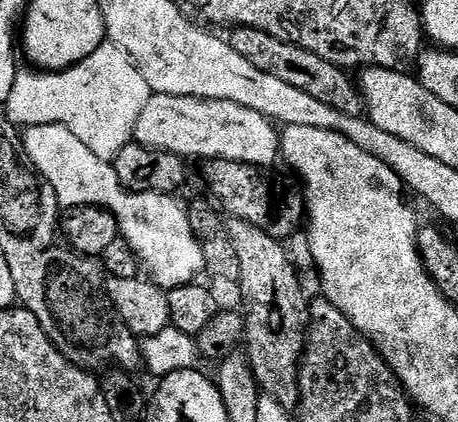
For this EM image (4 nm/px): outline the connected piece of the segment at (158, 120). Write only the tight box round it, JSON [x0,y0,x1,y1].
[133,94,279,170]

